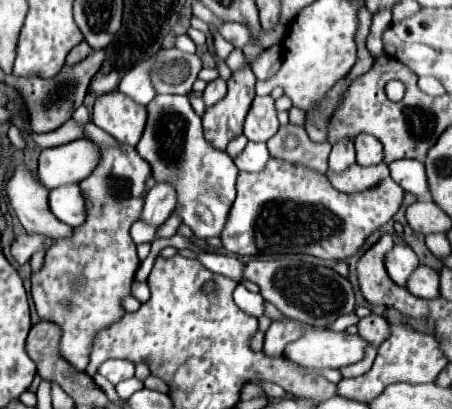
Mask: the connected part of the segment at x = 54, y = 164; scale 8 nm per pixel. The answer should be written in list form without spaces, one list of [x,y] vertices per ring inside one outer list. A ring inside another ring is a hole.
[[[77,139],[67,145],[43,149],[37,175],[47,189],[79,183],[95,169],[97,159],[99,149],[87,139]]]

